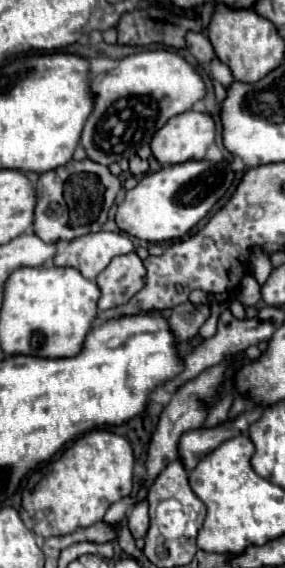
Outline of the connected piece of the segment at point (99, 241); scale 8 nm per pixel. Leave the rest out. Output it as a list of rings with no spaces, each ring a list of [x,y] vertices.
[[[95,232],[63,244],[53,262],[55,266],[77,268],[85,278],[95,280],[95,276],[105,270],[115,256],[133,250],[135,246],[131,238],[121,232]]]

